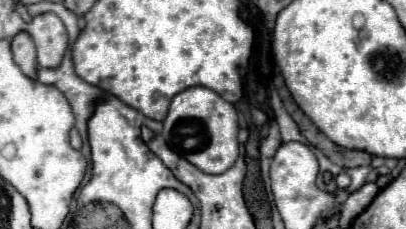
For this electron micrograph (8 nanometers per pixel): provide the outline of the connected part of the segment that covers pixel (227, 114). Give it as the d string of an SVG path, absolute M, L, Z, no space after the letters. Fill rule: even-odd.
M189 87L173 97L161 135L177 155L193 163L203 173L217 175L227 171L239 155L237 131L237 111L229 101L221 99L207 87Z

